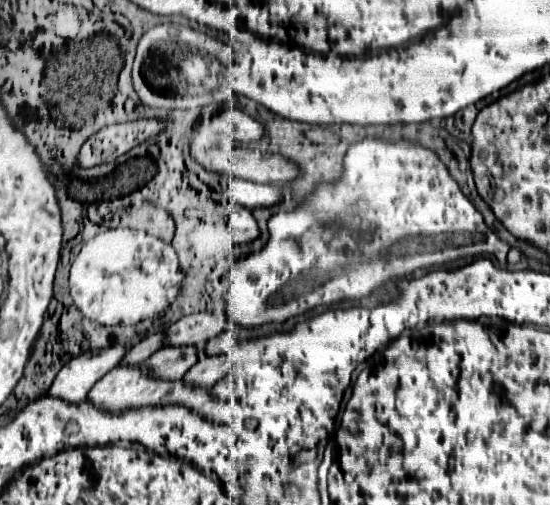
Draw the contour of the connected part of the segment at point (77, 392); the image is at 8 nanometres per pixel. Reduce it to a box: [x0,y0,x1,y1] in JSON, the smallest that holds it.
[47,345,129,405]

